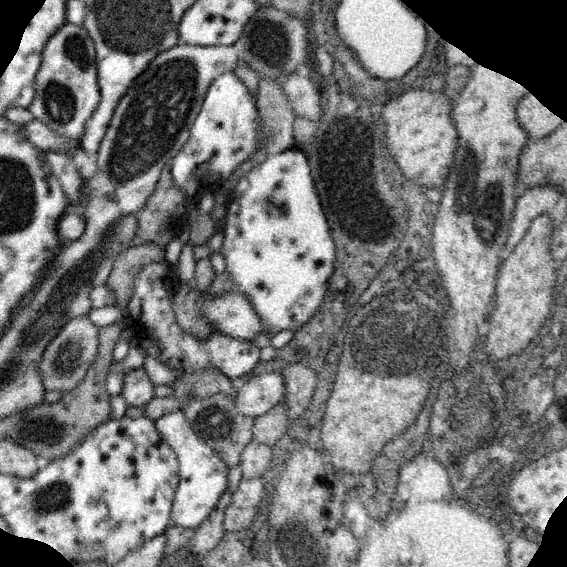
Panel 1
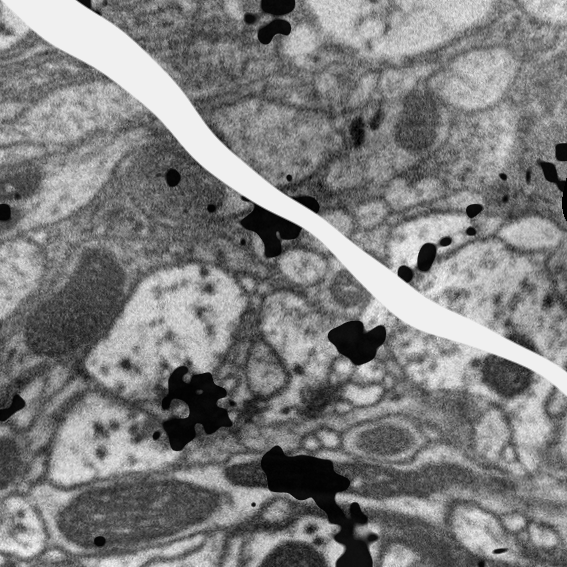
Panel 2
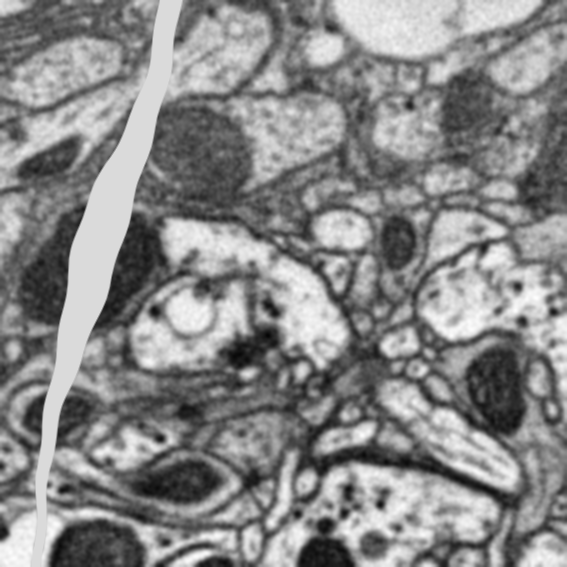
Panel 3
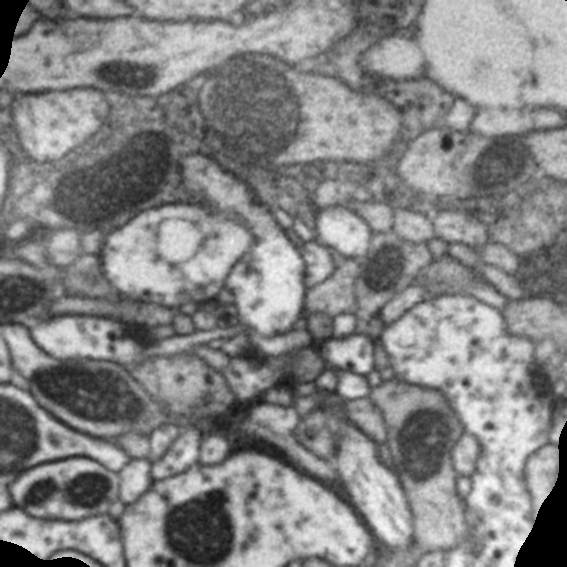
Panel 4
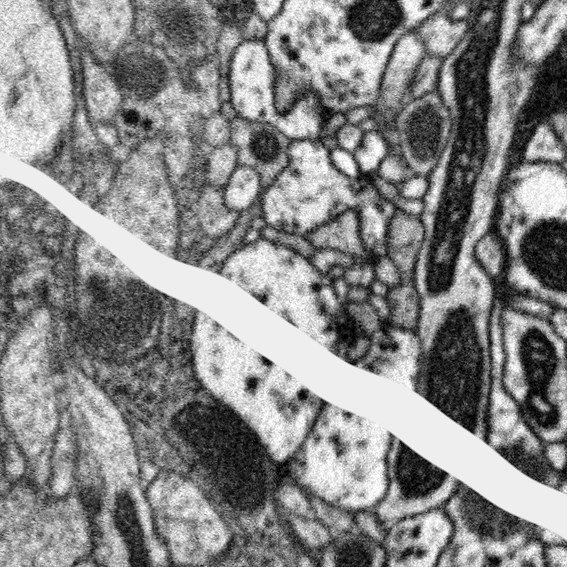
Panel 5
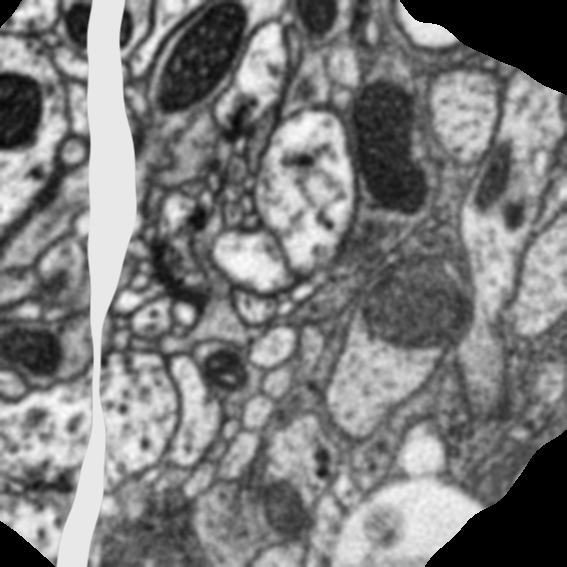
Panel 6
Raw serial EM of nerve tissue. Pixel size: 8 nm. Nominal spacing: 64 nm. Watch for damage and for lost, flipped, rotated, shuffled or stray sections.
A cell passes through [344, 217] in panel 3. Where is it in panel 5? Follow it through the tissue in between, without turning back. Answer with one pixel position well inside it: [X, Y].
[243, 189]

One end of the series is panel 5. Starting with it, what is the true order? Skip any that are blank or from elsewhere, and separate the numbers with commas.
5, 2, 1, 6, 4, 3

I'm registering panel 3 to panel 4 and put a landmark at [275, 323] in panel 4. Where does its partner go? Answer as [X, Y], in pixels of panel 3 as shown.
[325, 344]

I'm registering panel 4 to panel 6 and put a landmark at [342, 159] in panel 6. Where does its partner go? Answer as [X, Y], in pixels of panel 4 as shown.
[143, 225]

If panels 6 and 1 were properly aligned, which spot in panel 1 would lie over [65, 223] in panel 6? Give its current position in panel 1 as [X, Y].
[77, 297]

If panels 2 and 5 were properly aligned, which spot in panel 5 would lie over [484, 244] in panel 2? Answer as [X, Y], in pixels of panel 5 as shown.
[269, 37]

